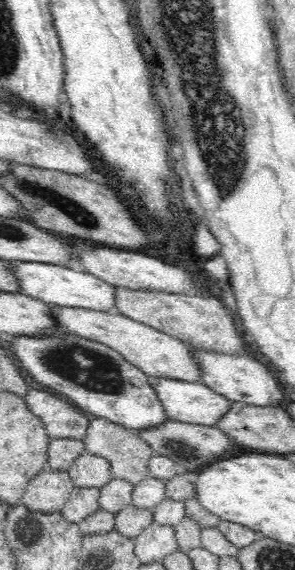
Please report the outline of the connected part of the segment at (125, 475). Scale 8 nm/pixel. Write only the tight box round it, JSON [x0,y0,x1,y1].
[82,417,154,485]

